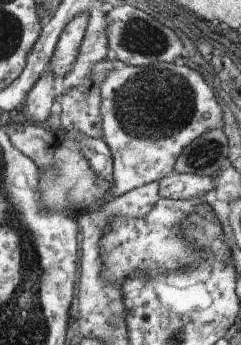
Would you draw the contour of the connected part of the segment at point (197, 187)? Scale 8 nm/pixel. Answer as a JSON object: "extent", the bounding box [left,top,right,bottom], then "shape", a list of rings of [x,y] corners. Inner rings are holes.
{"extent":[157,170,215,200],"shape":[[[173,170],[166,177],[162,177],[157,185],[160,197],[178,200],[210,197],[215,188],[214,177],[177,173]]]}

